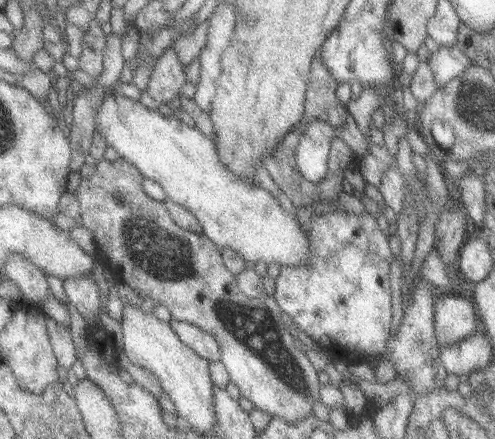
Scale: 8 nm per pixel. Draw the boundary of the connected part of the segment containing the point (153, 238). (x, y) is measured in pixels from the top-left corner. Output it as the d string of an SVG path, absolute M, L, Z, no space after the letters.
M102 157L99 162L95 161L92 167L84 171L83 176L79 181L79 185L74 189L73 194L79 206L79 217L77 218L77 222L79 225L85 227L85 229L91 234L96 247L96 254L101 257L104 267L110 271L110 275L115 280L126 283L139 299L151 299L154 306L163 306L163 308L165 308L169 313L170 318L173 320L183 321L183 323L193 325L194 327L205 331L205 333L209 333L213 341L215 341L217 349L219 349L218 362L225 368L225 371L229 376L229 383L232 383L239 390L240 397L245 397L245 399L251 403L253 408L272 417L279 417L287 423L295 423L300 419L305 419L312 415L312 405L314 402L321 402L319 399L320 384L317 380L317 373L304 353L300 352L294 346L288 331L280 320L281 313L279 312L273 297L266 296L264 303L261 305L255 305L254 301L243 296L236 287L235 275L229 272L223 265L220 250L218 250L217 247L215 247L203 234L196 234L195 232L183 230L174 224L173 220L169 218L168 210L164 206L164 202L151 199L142 190L142 180L142 175L139 175L139 172L126 161L119 158L109 161Z

